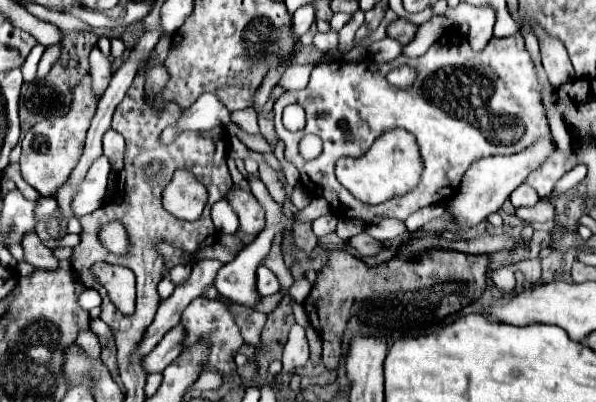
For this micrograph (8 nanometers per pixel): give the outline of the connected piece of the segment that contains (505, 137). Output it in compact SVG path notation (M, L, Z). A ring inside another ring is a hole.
M453 27L453 29L447 29L447 31L441 35L441 39L439 39L437 43L433 43L433 45L431 45L431 49L429 49L425 55L421 55L421 57L413 59L413 69L419 73L419 79L415 81L415 85L413 85L411 89L399 89L399 87L393 87L393 85L385 79L385 75L387 75L393 67L395 67L395 61L393 61L393 63L385 63L385 65L381 65L381 67L379 67L379 71L377 71L377 69L375 69L375 65L371 65L371 59L365 59L365 61L355 63L355 65L353 65L353 63L347 63L347 61L343 61L343 59L333 61L333 63L323 63L323 65L317 65L317 67L313 69L311 79L309 79L309 85L307 85L303 91L287 91L287 93L283 93L283 95L275 101L275 107L273 107L273 113L275 113L275 131L277 131L277 137L285 141L285 159L287 159L287 161L291 161L291 163L299 169L299 173L301 173L301 183L309 189L309 193L311 193L311 195L313 195L313 193L323 195L323 197L333 205L331 209L333 209L337 215L341 215L341 217L349 217L349 219L353 219L353 217L355 217L355 219L365 221L367 225L379 223L379 221L381 221L381 219L385 219L385 217L395 217L395 219L405 221L411 213L415 213L415 211L417 211L417 209L421 209L421 207L427 207L427 205L433 205L433 203L441 203L441 201L443 201L443 203L445 203L445 201L449 201L449 199L455 195L455 189L459 189L461 177L463 177L463 173L469 169L469 165L471 165L473 161L483 159L483 157L489 157L489 155L515 155L515 153L519 153L519 151L523 151L523 149L527 149L527 147L531 147L531 143L535 143L539 137L543 137L545 133L549 133L549 131L551 131L551 129L549 129L549 119L547 119L547 103L545 103L545 95L543 95L541 83L539 83L539 79L537 79L535 63L533 63L533 59L531 59L531 53L529 53L529 51L527 51L527 47L525 47L525 41L523 41L523 37L521 37L521 35L513 35L513 37L507 37L507 39L491 37L491 41L487 43L487 47L485 47L483 51L473 51L473 49L471 49L471 45L469 45L469 41L467 41L467 35L459 33L455 27ZM289 103L301 103L301 105L305 105L305 103L307 103L307 105L315 105L315 111L307 111L307 127L305 127L303 131L291 133L291 131L287 131L287 129L283 127L283 123L281 123L281 113L283 113L283 107L285 107L285 105L289 105ZM445 109L453 109L453 117L451 117ZM341 123L345 123L345 125L347 125L349 135L343 135ZM394 127L403 127L403 129L411 131L411 133L417 137L417 143L419 143L419 149L421 149L421 157L423 157L423 161L425 161L423 179L421 179L421 183L419 183L411 193L401 195L401 197L397 197L397 199L389 199L385 205L365 205L365 203L357 201L349 191L345 191L345 189L339 185L339 181L337 181L337 177L335 177L335 161L337 161L339 157L361 157L361 155L371 147L379 135ZM307 133L315 133L315 135L319 135L319 137L323 139L323 151L321 151L321 155L319 155L317 159L313 159L313 161L305 161L303 157L299 157L299 141L301 141Z

